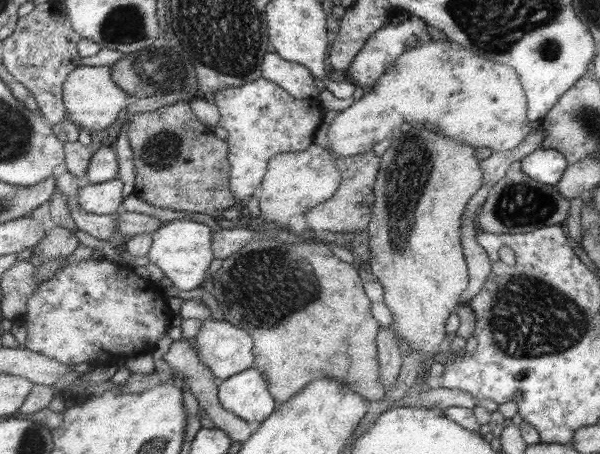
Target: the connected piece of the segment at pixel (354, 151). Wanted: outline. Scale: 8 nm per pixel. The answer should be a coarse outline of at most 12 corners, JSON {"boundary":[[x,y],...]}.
{"boundary":[[453,41],[406,52],[336,115],[327,147],[372,151],[412,122],[512,151],[516,69]]}

